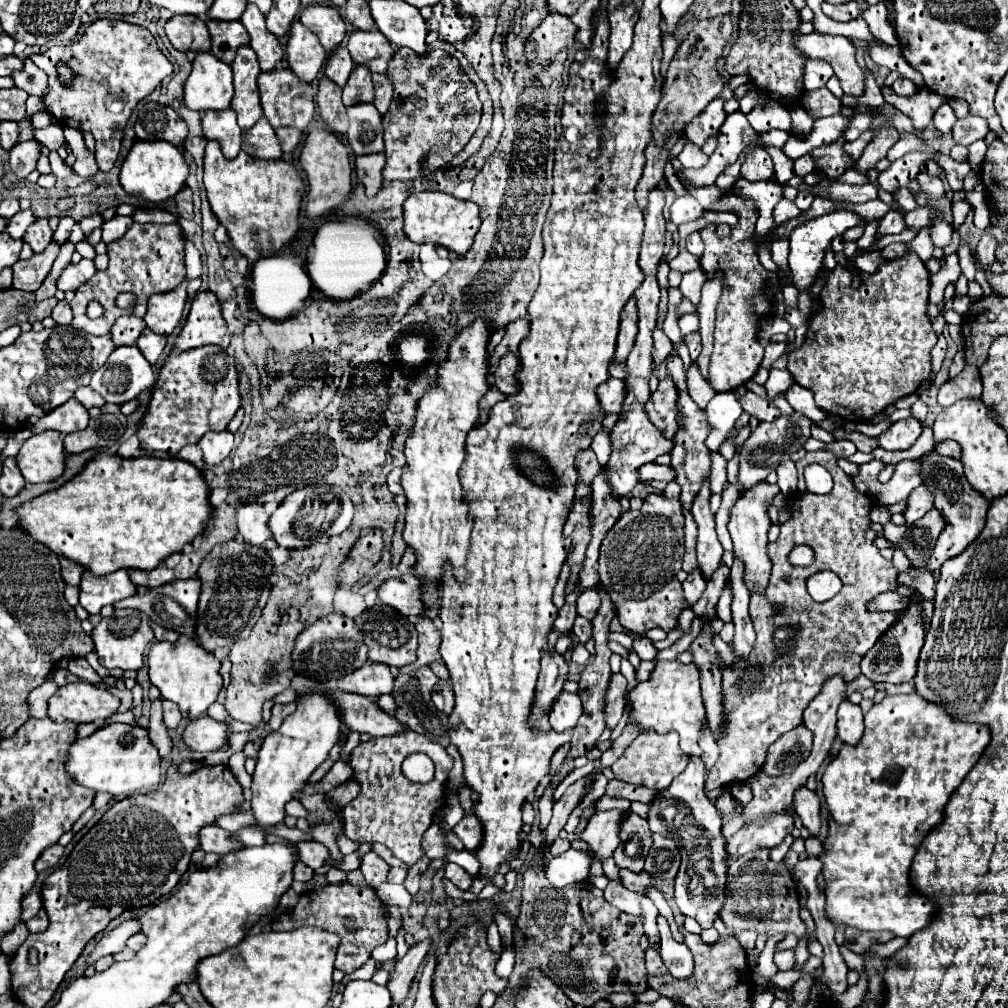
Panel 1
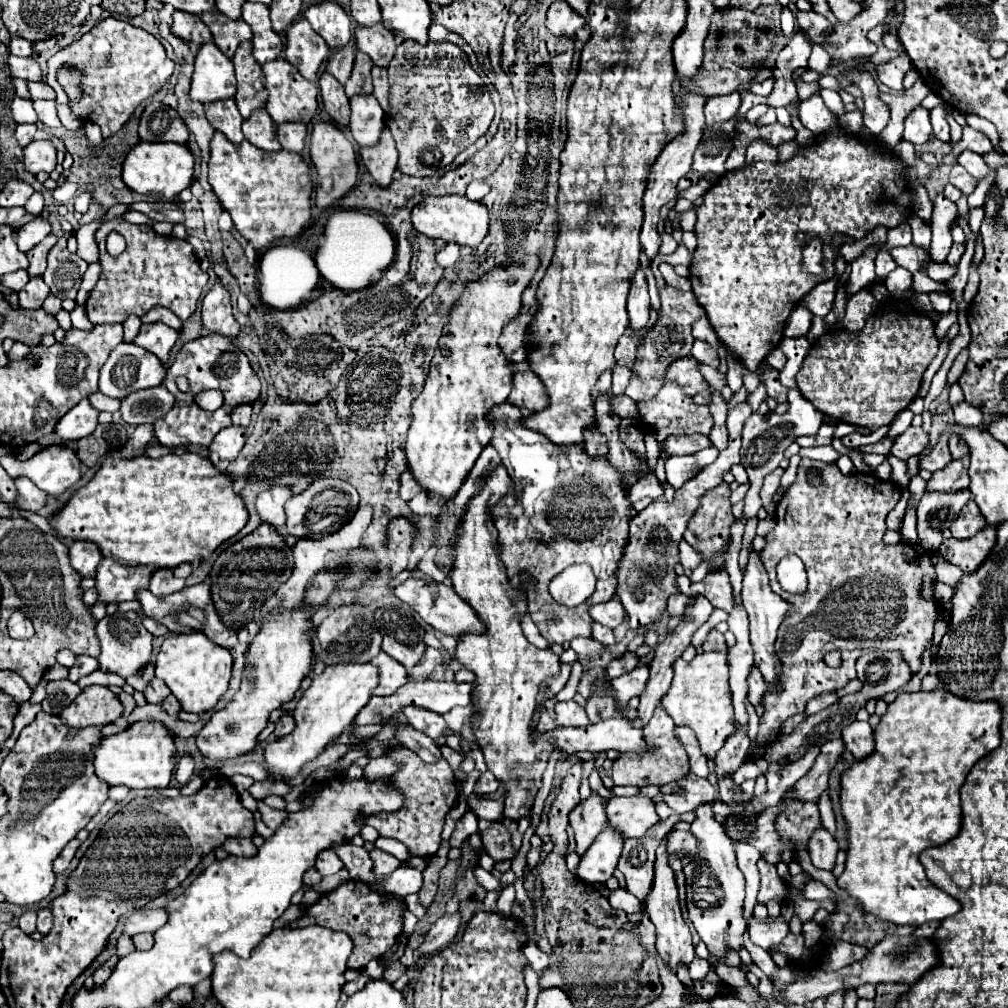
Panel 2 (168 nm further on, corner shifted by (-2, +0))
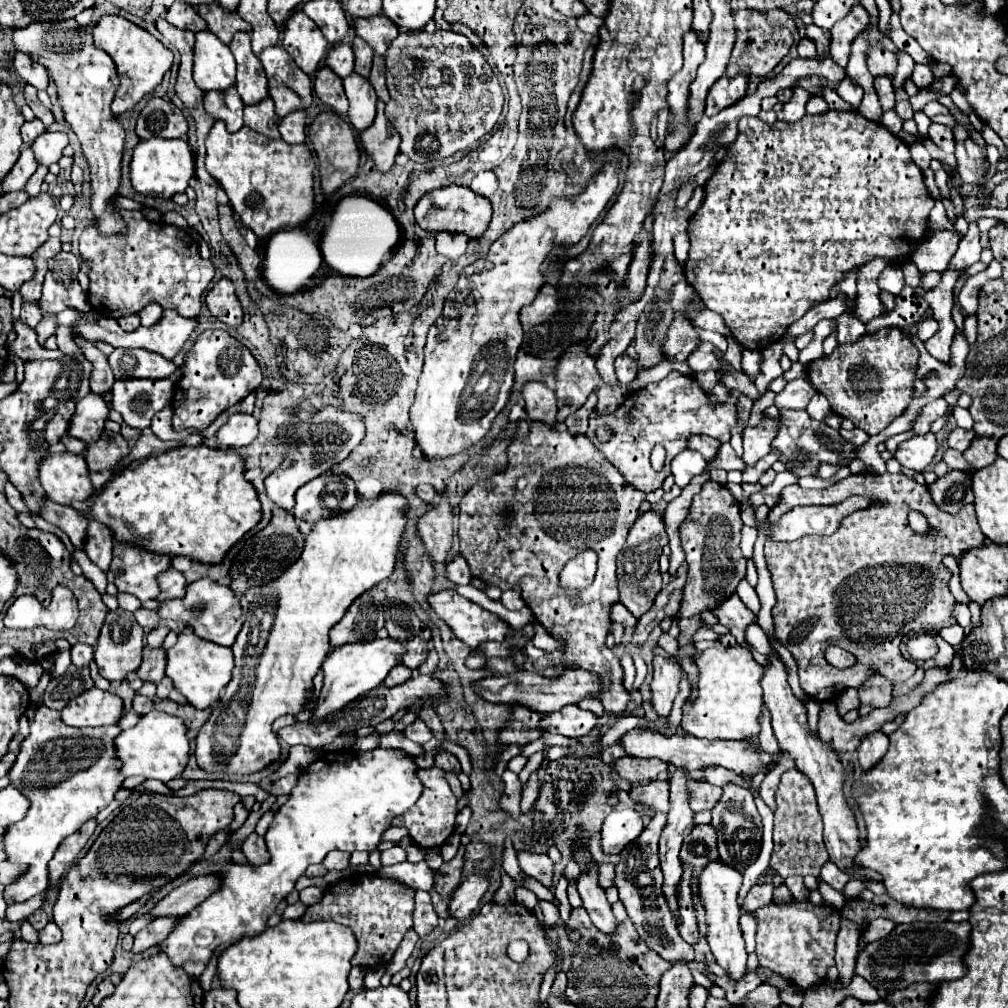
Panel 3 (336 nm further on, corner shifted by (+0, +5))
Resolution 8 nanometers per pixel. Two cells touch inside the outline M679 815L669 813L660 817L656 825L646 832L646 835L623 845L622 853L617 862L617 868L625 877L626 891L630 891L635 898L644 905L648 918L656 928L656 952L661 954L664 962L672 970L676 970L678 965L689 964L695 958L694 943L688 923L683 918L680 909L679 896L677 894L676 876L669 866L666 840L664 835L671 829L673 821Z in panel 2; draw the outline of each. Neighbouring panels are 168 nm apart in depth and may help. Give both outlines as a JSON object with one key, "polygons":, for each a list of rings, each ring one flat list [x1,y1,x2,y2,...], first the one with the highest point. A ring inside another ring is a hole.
{"polygons":[[[669,813,660,817,656,825,646,832,646,835,623,845,622,853,617,862,617,868,625,877,626,891,630,891,635,898,645,905,654,877,654,861,659,844,664,840,664,835,671,829,673,821,679,815]],[[662,840,656,852,656,861,654,861,654,877,649,893,645,900,645,910,648,918,656,928,656,952,661,954,664,962,672,970,676,970,678,965,689,964,695,958,694,943,688,923,683,918,680,909,679,896,677,894,676,876,673,869,669,866,666,840]]]}

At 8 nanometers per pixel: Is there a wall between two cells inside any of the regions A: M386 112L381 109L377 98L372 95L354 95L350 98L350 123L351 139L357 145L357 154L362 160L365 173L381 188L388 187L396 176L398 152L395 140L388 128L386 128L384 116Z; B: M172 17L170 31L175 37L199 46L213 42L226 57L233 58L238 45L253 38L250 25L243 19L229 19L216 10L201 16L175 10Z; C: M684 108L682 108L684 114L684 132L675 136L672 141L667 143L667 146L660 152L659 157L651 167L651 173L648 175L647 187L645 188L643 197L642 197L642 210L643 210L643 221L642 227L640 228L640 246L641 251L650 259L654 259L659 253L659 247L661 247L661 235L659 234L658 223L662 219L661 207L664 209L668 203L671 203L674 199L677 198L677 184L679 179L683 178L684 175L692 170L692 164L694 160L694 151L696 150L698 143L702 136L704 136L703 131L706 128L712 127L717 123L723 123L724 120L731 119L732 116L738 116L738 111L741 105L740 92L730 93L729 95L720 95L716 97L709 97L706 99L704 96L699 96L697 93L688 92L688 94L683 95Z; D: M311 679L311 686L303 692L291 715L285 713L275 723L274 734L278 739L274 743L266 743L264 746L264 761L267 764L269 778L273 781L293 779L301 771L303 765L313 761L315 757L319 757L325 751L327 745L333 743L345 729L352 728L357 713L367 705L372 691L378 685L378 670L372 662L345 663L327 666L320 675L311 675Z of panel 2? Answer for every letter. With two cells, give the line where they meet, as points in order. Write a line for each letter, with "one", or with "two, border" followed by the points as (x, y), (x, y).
A: two, border (385, 127), (373, 146), (358, 147)
B: two, border (200, 16), (200, 19), (212, 35), (212, 41)
C: two, border (706, 99), (703, 106), (703, 120), (706, 127)
D: two, border (291, 715), (293, 729), (278, 738)

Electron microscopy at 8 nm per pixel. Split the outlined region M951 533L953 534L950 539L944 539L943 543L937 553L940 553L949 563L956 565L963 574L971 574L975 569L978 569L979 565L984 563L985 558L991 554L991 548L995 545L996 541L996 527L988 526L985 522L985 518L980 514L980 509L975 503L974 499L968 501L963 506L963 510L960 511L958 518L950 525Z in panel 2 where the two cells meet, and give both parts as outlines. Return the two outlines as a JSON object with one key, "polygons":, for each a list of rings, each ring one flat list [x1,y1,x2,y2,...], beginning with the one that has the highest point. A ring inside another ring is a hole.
{"polygons":[[[974,499,968,501,960,511,958,518,950,525,951,533,956,539,974,538,986,525,985,518,980,514,980,509]],[[986,524,974,538,944,539,940,549,936,552,940,553,949,563,961,569,963,574,971,574,991,554,995,541,996,527]]]}

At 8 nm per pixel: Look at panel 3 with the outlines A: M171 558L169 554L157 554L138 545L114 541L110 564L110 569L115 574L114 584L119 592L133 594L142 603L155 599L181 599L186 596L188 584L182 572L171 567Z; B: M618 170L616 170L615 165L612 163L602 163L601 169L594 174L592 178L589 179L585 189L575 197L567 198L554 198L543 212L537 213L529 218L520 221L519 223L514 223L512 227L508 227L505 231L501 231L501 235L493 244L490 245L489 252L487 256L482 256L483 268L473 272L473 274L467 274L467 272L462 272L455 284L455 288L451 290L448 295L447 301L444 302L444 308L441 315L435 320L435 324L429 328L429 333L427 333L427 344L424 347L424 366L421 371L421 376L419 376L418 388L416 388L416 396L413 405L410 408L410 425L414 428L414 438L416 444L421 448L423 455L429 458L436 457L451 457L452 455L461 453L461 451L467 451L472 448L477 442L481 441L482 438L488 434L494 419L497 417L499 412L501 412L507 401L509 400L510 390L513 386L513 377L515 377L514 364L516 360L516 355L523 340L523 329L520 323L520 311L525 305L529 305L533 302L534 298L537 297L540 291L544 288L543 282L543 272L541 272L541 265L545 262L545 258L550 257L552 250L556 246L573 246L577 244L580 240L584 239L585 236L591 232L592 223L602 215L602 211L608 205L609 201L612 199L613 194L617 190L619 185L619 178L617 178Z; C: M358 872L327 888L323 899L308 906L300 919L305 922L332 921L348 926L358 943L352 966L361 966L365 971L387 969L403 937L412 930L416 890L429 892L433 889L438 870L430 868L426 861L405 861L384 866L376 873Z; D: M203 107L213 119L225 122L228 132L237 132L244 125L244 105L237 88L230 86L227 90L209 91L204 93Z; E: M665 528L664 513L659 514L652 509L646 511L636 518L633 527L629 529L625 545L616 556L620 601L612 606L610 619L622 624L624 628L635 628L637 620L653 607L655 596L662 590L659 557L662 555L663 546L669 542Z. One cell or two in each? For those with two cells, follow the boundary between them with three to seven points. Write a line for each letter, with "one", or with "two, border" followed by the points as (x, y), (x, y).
A: two, border (170, 568), (163, 571), (157, 577), (158, 598)
B: one
C: two, border (379, 872), (383, 876), (394, 877), (415, 891)
D: one
E: two, border (620, 600), (629, 610), (637, 619)

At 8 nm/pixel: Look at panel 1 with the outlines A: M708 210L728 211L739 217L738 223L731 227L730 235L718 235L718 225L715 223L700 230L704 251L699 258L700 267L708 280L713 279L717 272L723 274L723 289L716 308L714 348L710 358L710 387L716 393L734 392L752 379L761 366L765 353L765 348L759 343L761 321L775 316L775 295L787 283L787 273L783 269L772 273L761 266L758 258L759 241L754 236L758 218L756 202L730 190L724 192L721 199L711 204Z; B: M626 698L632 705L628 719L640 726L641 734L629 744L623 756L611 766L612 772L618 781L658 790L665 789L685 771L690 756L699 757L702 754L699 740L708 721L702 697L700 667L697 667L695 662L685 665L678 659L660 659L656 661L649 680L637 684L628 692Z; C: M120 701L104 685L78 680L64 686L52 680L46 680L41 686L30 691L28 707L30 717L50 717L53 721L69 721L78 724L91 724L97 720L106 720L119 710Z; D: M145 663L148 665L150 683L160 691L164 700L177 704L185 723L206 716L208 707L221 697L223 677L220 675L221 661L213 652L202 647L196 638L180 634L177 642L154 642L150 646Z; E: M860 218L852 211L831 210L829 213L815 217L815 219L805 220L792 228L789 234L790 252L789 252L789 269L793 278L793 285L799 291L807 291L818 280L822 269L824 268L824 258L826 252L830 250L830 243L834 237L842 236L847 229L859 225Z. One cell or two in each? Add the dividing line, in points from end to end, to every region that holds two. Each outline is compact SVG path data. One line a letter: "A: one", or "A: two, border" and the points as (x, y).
A: one
B: two, border (641, 732), (648, 729), (661, 734), (675, 731), (678, 734), (679, 746), (689, 756)
C: two, border (60, 686), (48, 699), (48, 715)
D: one
E: one

